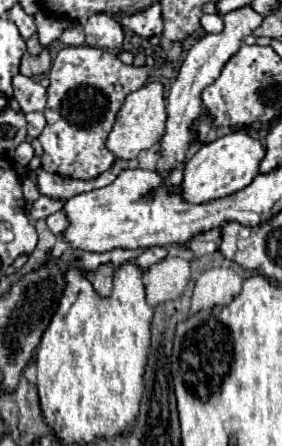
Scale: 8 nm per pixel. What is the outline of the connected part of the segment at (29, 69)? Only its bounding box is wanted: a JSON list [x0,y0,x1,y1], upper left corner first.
[20,33,52,77]

